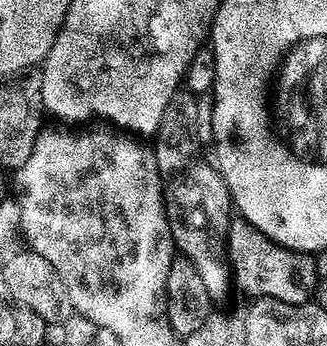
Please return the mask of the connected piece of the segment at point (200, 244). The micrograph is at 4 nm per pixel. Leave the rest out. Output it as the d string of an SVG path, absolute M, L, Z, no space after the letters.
M177 92L168 105L168 110L164 113L164 124L158 131L158 137L155 139L156 146L154 145L154 153L156 155L156 166L160 169L160 176L164 184L164 207L166 208L166 216L168 222L177 231L180 230L200 230L200 238L192 238L185 244L182 250L183 257L189 258L194 264L194 268L198 268L198 276L202 276L202 281L206 283L206 292L210 292L213 300L220 300L220 297L227 292L228 286L230 290L230 283L233 281L230 263L228 261L228 230L234 223L234 207L232 205L232 197L228 191L228 186L224 183L224 178L220 175L220 171L216 169L211 161L208 162L204 159L204 150L200 147L200 106L198 103L197 95L191 92Z

